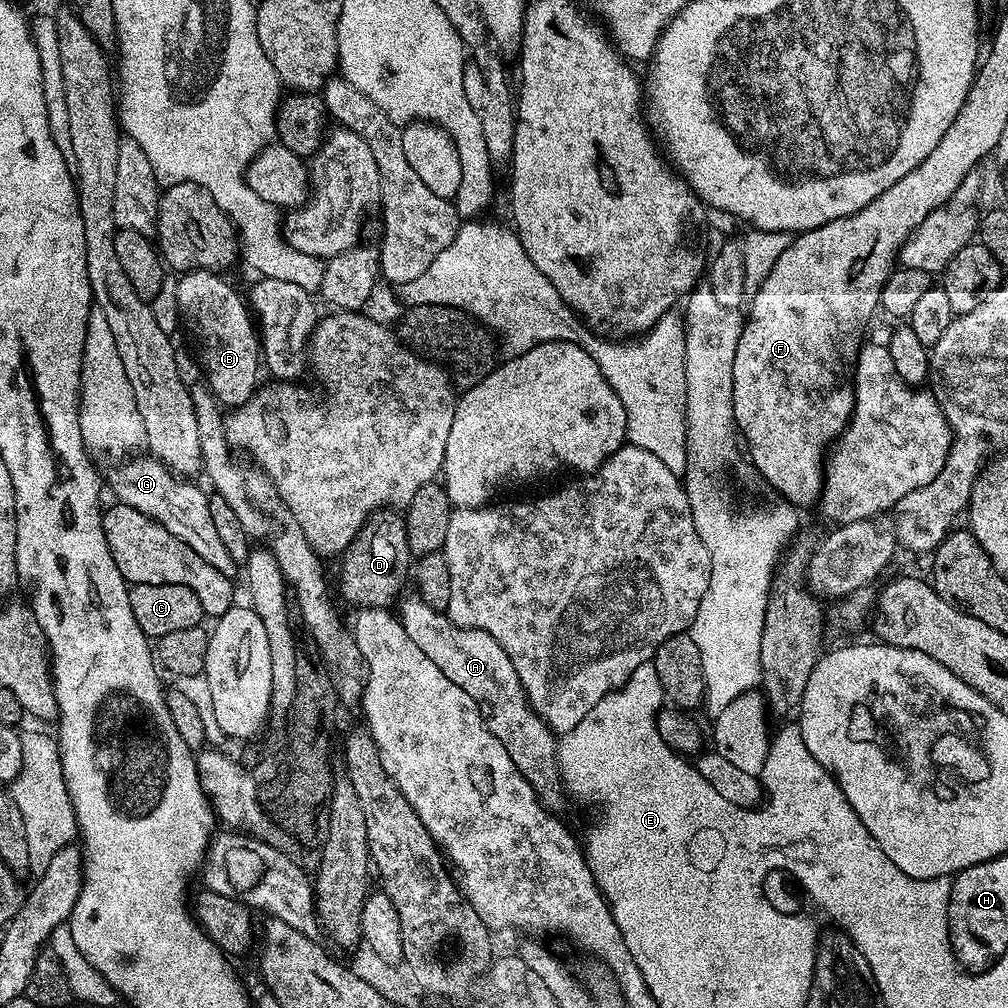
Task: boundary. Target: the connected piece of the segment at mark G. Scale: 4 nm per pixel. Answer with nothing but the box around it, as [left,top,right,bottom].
[112,454,238,577]

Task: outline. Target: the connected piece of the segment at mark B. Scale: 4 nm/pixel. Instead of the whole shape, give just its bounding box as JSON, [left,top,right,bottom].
[175,272,262,410]

